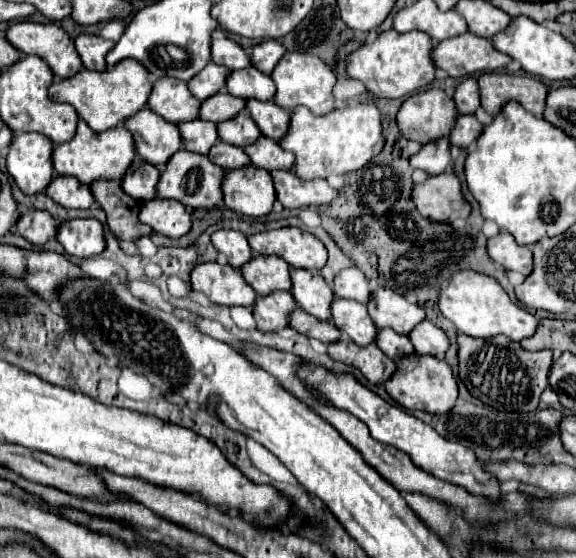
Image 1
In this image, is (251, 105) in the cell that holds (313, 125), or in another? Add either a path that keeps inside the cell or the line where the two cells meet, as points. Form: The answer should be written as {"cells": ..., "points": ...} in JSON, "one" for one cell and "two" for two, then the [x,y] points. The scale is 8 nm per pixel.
{"cells":"two","points":[[278,142],[284,137],[284,134],[286,134],[286,132],[288,131],[291,113]]}

